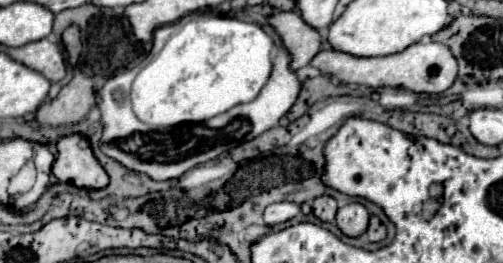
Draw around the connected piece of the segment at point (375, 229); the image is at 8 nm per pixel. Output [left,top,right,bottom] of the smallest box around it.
[366,218,386,242]

